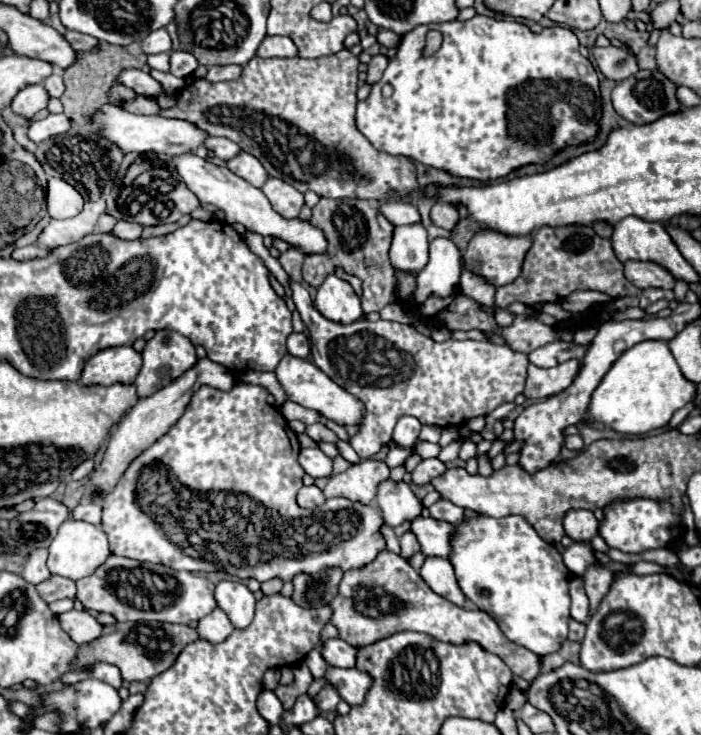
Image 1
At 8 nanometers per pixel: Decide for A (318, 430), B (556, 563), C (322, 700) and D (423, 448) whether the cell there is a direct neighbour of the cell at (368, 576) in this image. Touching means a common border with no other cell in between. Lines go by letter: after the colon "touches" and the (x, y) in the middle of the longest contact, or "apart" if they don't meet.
A: apart
B: touches (504, 632)
C: apart
D: apart

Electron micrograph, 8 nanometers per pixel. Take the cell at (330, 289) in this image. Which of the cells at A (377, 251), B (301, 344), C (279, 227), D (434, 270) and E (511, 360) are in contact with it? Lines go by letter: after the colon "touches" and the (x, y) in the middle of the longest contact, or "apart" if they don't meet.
A: touches (362, 307)
B: apart
C: apart
D: apart
E: touches (332, 320)

